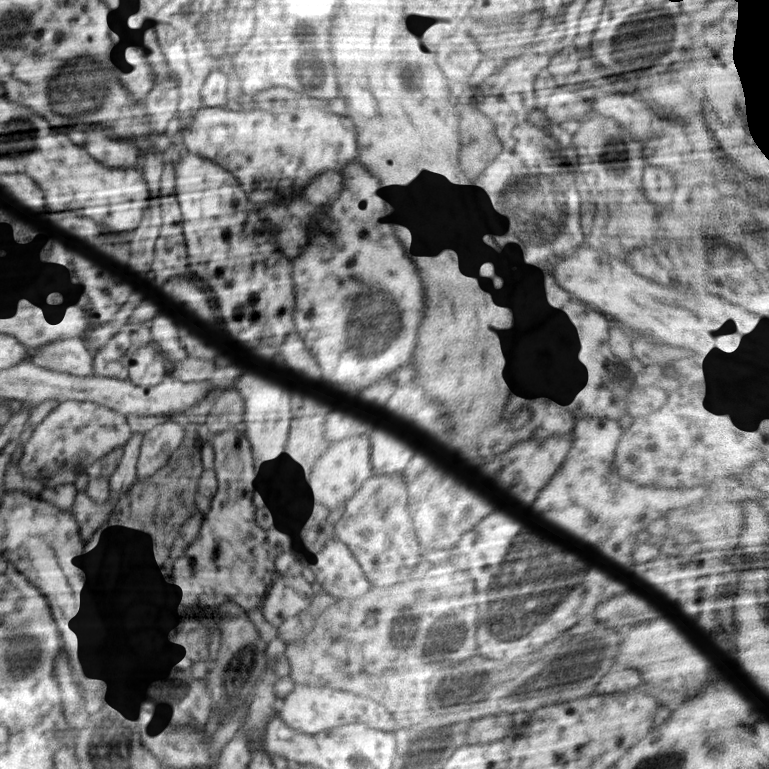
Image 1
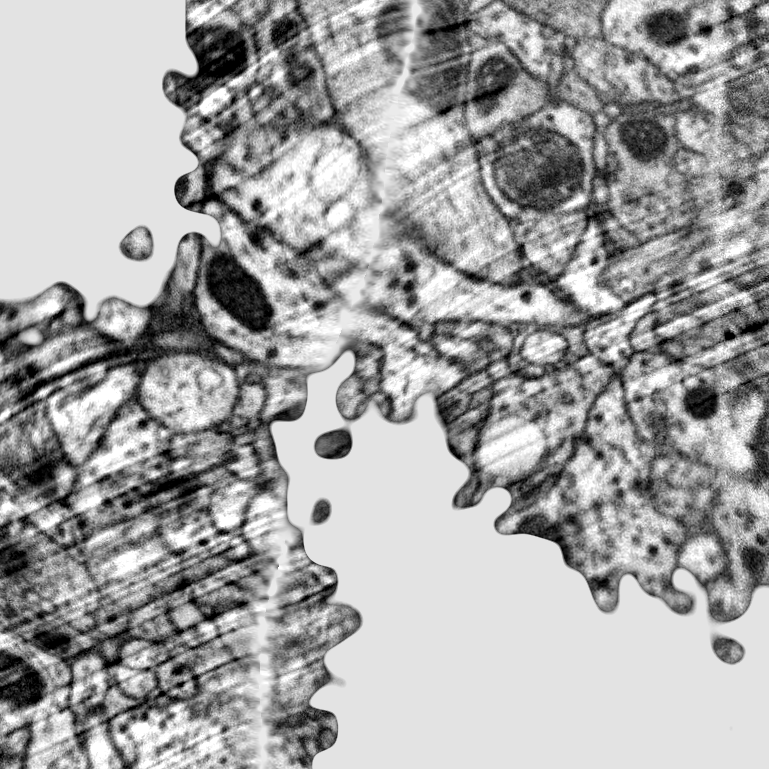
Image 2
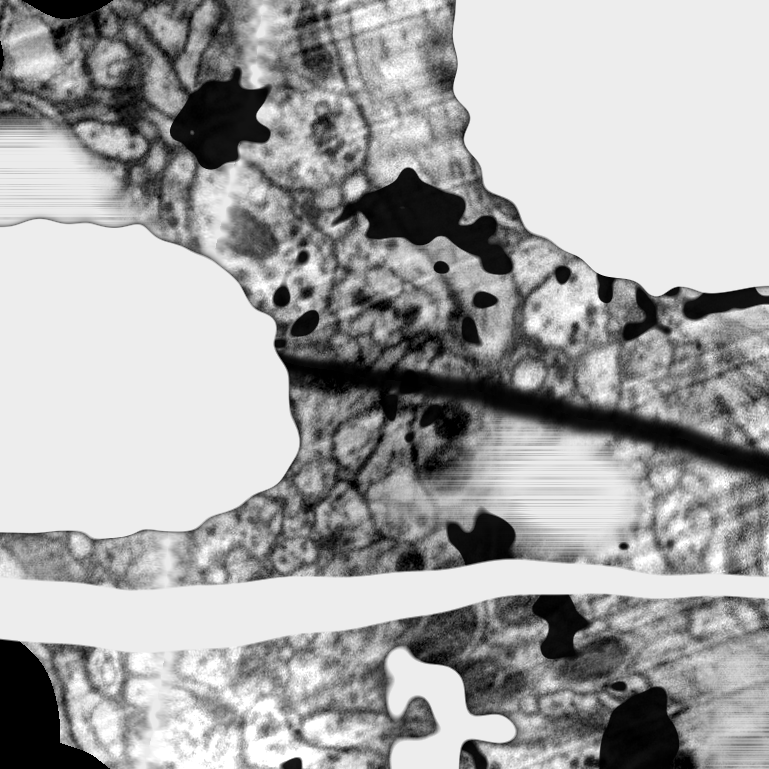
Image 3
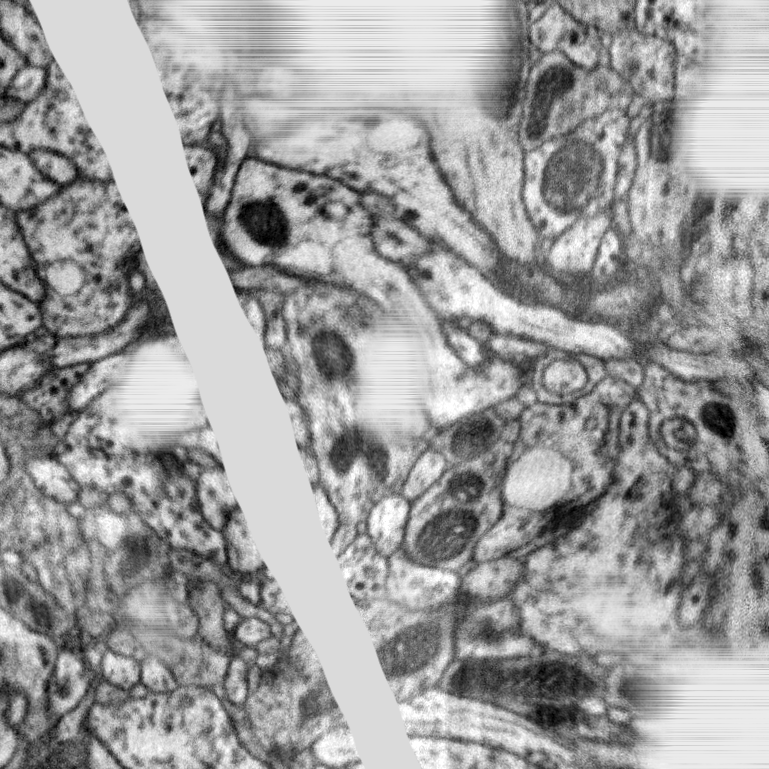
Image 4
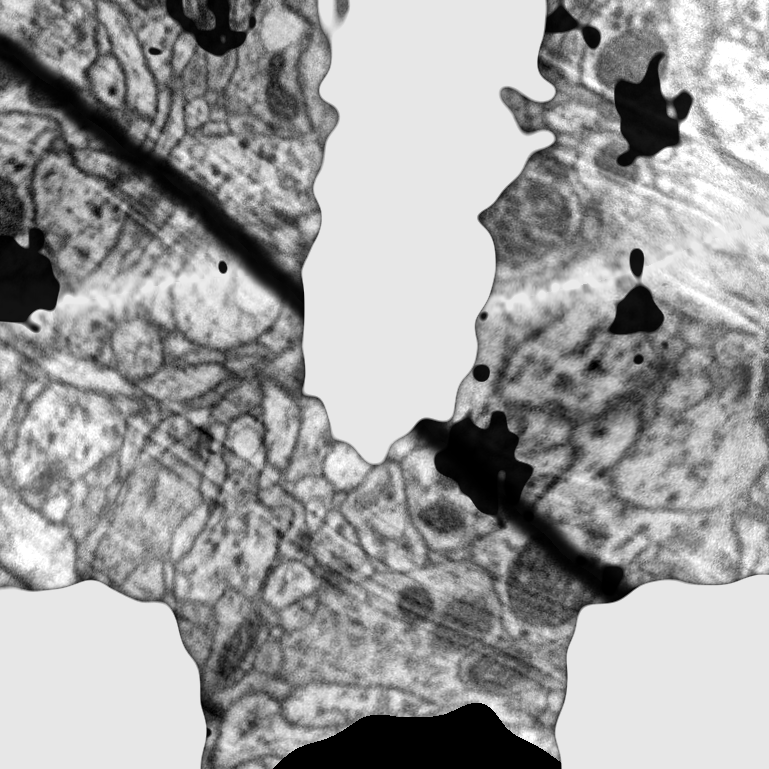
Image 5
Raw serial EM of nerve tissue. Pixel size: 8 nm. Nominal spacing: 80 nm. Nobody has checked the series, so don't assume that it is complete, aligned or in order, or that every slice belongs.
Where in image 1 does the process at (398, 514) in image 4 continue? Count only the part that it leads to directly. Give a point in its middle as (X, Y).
(341, 472)

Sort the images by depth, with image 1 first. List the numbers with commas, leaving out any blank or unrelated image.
1, 5, 3, 2, 4

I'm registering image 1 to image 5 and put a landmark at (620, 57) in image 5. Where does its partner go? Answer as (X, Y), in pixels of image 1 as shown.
(631, 33)

